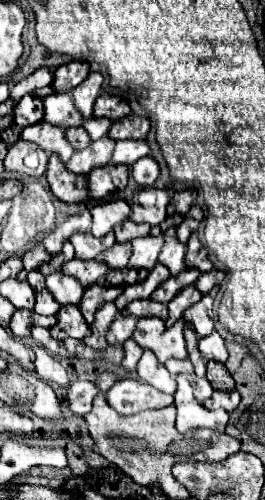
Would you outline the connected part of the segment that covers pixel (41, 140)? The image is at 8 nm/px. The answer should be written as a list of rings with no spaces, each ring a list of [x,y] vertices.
[[[43,120],[37,122],[31,128],[25,128],[21,132],[21,138],[25,142],[33,142],[39,148],[43,148],[45,152],[55,152],[63,164],[67,164],[67,160],[71,158],[71,154],[75,152],[73,148],[69,148],[69,142],[65,140],[65,130],[63,128],[53,128],[51,124],[45,124]]]

